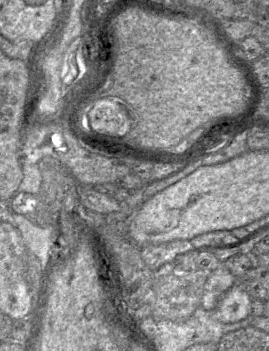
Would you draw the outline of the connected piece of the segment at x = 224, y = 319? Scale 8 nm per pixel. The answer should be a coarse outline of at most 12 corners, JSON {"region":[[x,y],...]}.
{"region":[[238,282],[212,312],[222,323],[251,314],[252,298]]}

